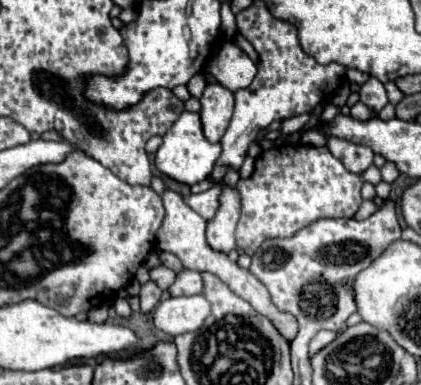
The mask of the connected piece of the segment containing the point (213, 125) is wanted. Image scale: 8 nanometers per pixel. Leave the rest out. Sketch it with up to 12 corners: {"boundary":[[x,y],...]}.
{"boundary":[[209,82],[199,114],[207,140],[219,142],[233,116],[233,92]]}

